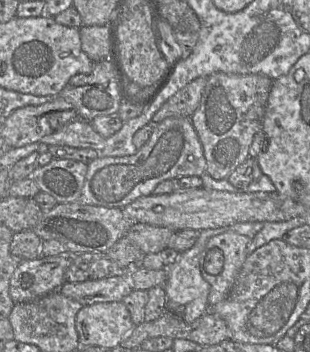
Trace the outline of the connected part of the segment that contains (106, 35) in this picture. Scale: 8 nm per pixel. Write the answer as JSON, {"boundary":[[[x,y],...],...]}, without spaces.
{"boundary":[[[85,26],[79,28],[81,48],[93,62],[109,60],[112,50],[113,27]]]}

